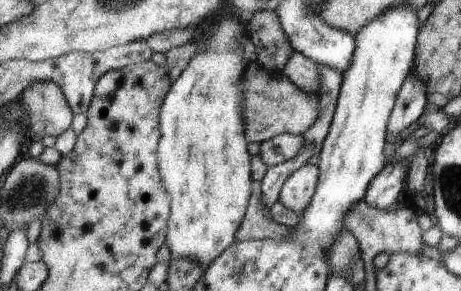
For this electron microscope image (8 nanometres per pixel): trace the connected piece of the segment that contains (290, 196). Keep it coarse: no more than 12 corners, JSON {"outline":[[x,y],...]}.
{"outline":[[302,165],[281,186],[278,201],[302,214],[315,195],[317,165]]}

